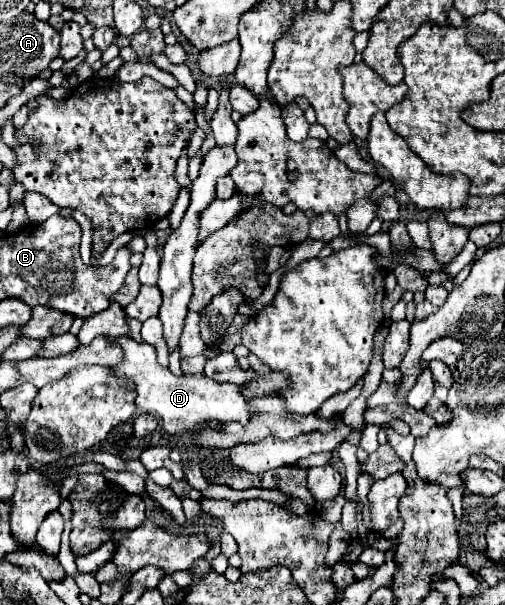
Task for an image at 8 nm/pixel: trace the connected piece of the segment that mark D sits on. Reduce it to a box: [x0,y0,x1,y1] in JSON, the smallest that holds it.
[110,337,250,435]

